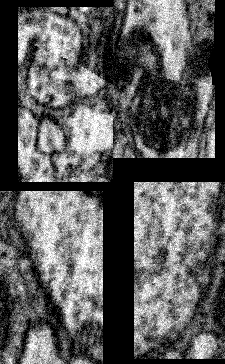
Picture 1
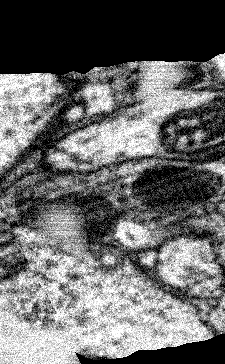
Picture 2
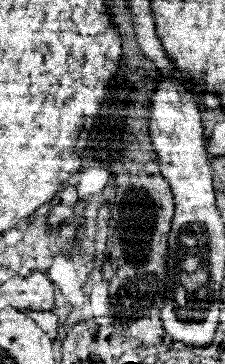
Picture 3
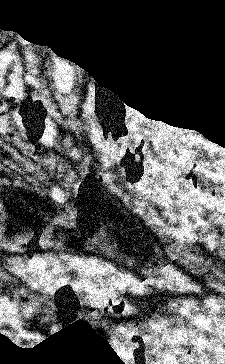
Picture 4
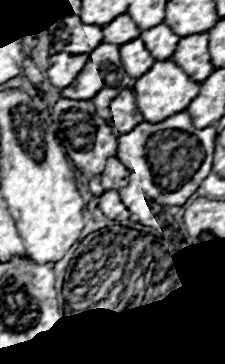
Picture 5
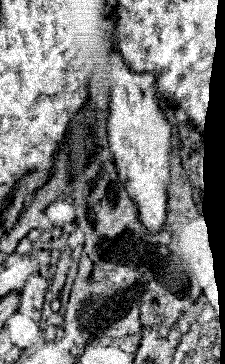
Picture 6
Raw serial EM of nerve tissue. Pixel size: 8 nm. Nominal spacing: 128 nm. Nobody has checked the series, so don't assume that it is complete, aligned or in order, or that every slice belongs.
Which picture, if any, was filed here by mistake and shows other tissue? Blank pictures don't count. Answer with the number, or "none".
5

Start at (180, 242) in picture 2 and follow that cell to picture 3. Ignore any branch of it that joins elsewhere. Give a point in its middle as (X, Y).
(59, 214)

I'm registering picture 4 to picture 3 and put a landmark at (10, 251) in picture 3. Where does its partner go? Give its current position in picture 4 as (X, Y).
(50, 75)

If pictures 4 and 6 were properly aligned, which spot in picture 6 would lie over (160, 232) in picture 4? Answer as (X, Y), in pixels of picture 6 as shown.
(66, 131)

